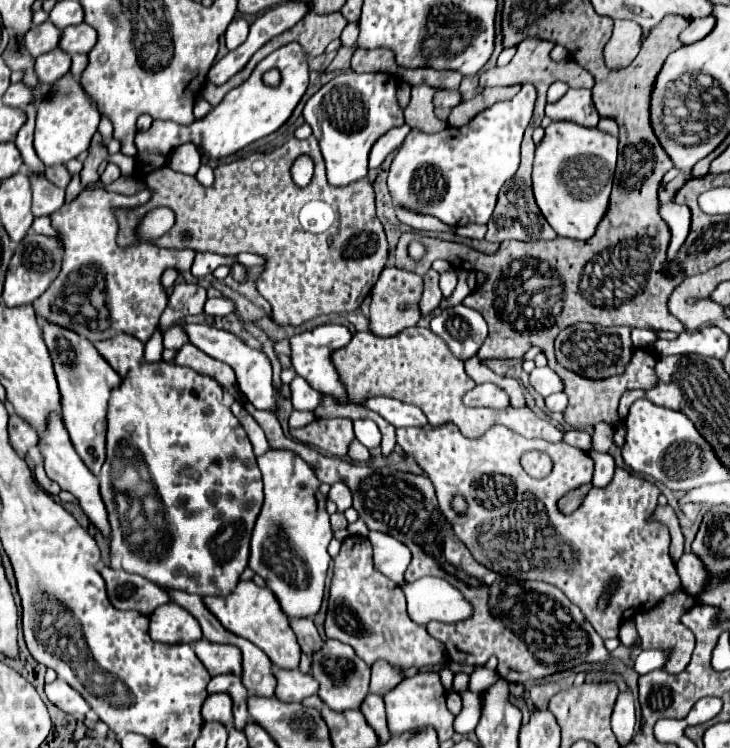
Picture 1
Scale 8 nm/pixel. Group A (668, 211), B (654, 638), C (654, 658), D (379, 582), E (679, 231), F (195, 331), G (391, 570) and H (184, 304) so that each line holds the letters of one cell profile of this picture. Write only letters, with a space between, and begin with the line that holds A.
A E
B
C
D
F
G
H

